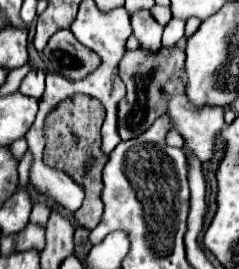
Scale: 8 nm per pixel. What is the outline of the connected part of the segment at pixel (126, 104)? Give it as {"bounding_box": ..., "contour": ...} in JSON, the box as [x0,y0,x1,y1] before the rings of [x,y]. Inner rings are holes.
{"bounding_box":[119,46,185,140],"contour":[[[179,46],[171,48],[161,48],[157,54],[149,54],[147,50],[135,48],[129,50],[119,68],[119,76],[127,86],[127,96],[119,104],[119,136],[121,140],[131,140],[139,134],[143,134],[159,116],[165,114],[165,100],[161,98],[161,90],[173,92],[173,94],[183,94],[183,62],[185,62],[185,52]]]}

